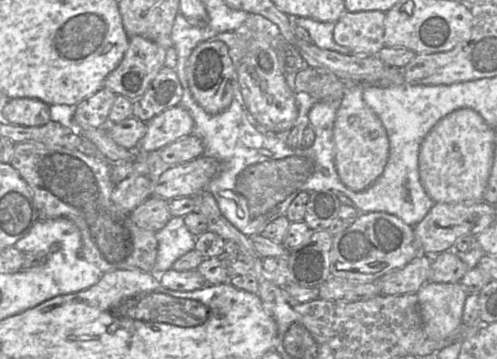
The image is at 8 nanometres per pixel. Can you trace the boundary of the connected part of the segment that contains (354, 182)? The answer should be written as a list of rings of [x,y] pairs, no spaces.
[[[347,85],[339,99],[333,127],[335,167],[343,184],[354,192],[367,189],[381,176],[389,156],[387,131],[377,114],[363,100],[364,85]]]

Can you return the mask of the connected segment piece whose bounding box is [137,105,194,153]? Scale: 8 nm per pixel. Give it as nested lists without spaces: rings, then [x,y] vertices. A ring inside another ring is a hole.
[[[178,105],[163,111],[146,122],[147,130],[137,151],[150,153],[192,134],[194,122],[189,112]]]

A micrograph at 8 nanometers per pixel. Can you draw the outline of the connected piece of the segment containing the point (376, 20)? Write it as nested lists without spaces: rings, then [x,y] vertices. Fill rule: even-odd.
[[[380,10],[345,11],[335,22],[333,39],[357,55],[377,55],[385,46],[385,12]]]

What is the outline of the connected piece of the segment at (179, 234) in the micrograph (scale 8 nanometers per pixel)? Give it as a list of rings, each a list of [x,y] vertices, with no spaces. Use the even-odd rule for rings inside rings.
[[[181,216],[171,217],[168,223],[155,232],[158,241],[156,262],[151,274],[163,273],[174,262],[195,249],[196,237],[188,230]]]

